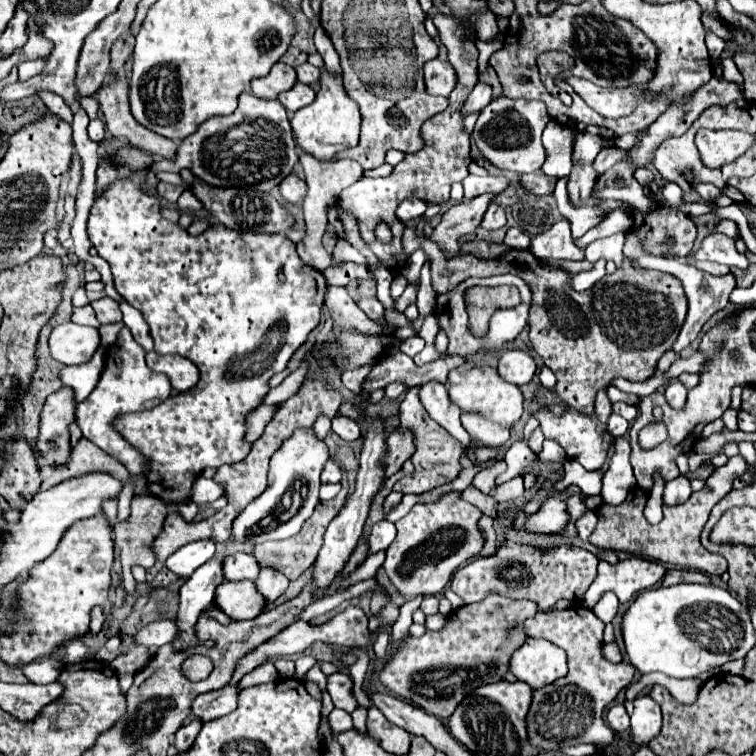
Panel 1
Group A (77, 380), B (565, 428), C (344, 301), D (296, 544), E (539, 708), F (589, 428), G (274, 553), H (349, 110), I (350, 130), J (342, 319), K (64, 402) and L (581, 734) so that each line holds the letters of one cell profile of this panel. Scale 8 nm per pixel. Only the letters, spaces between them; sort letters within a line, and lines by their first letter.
A
B F
C J
D G
E L
H I
K

